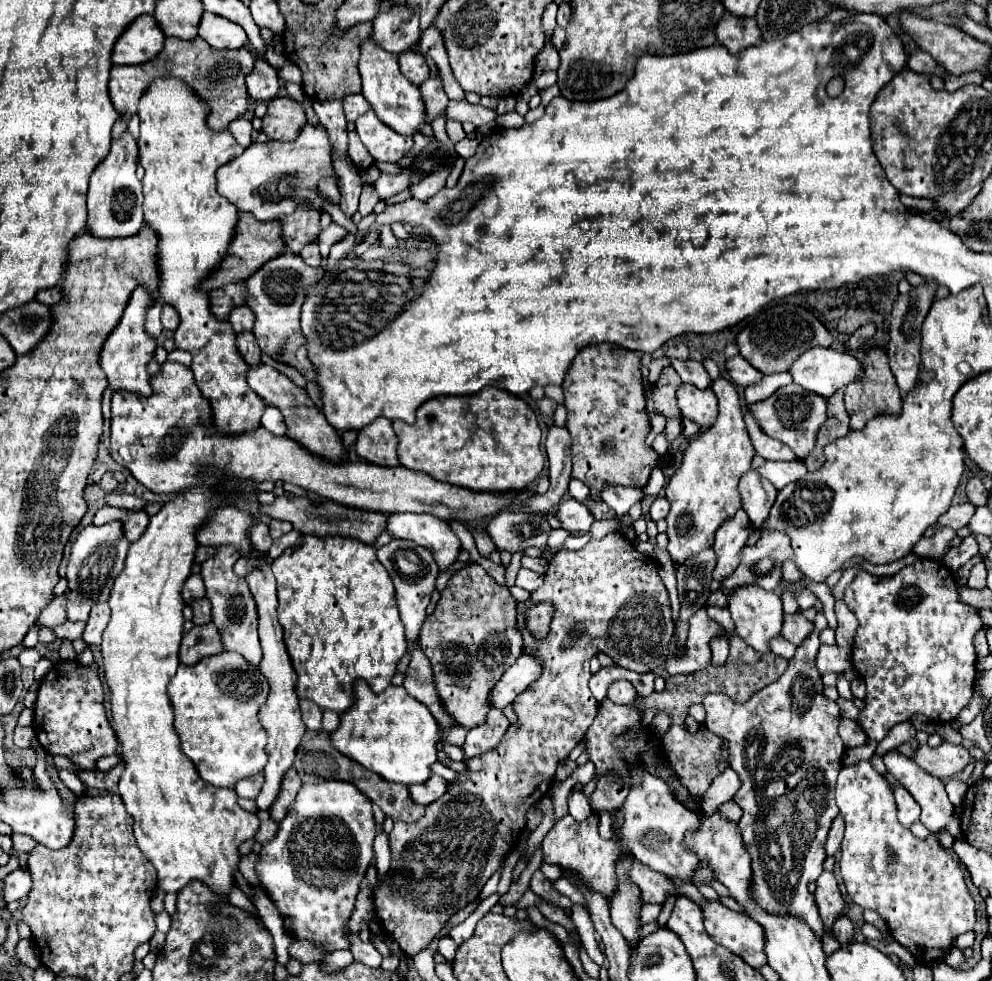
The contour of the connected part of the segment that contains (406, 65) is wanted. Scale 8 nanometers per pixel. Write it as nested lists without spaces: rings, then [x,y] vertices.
[[[416,52],[400,54],[400,72],[416,86],[420,86],[430,76],[430,68],[428,68],[424,56],[420,56]]]

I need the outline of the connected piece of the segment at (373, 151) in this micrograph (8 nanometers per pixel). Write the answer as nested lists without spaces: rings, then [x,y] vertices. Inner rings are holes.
[[[372,110],[356,120],[356,132],[370,156],[380,162],[398,162],[414,144],[412,136],[392,132],[392,128],[382,124]]]

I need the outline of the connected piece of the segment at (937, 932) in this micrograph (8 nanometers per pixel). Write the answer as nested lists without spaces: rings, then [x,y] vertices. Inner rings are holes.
[[[860,762],[858,766],[846,766],[840,770],[836,784],[836,806],[840,808],[840,816],[846,824],[840,848],[840,874],[852,902],[862,908],[876,910],[886,920],[892,938],[908,948],[920,964],[942,960],[954,946],[956,936],[974,930],[976,924],[976,904],[958,862],[940,846],[938,834],[920,840],[896,820],[892,788],[888,780],[870,766],[870,762]]]

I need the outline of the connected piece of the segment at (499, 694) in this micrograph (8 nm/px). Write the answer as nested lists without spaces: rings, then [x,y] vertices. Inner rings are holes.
[[[522,654],[522,658],[516,664],[512,664],[512,668],[508,668],[504,672],[504,676],[490,690],[488,706],[490,708],[510,706],[512,700],[520,692],[524,692],[524,688],[528,688],[528,684],[532,684],[532,680],[536,680],[536,676],[540,676],[540,664],[536,664],[536,660],[532,660],[532,658],[528,658],[528,654]]]

